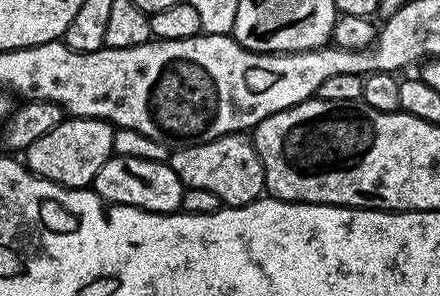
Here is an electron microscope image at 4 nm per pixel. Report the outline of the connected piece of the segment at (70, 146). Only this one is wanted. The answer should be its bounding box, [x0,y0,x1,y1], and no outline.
[23,116,115,189]

